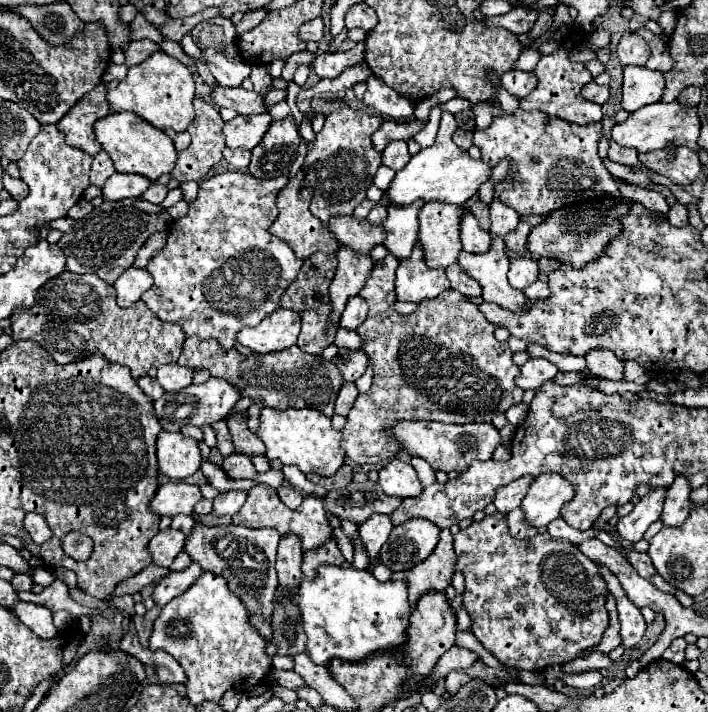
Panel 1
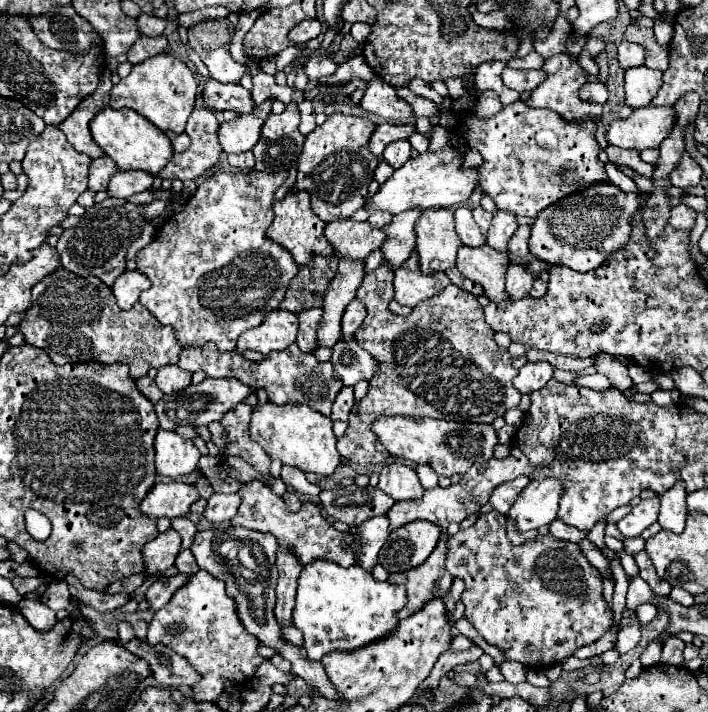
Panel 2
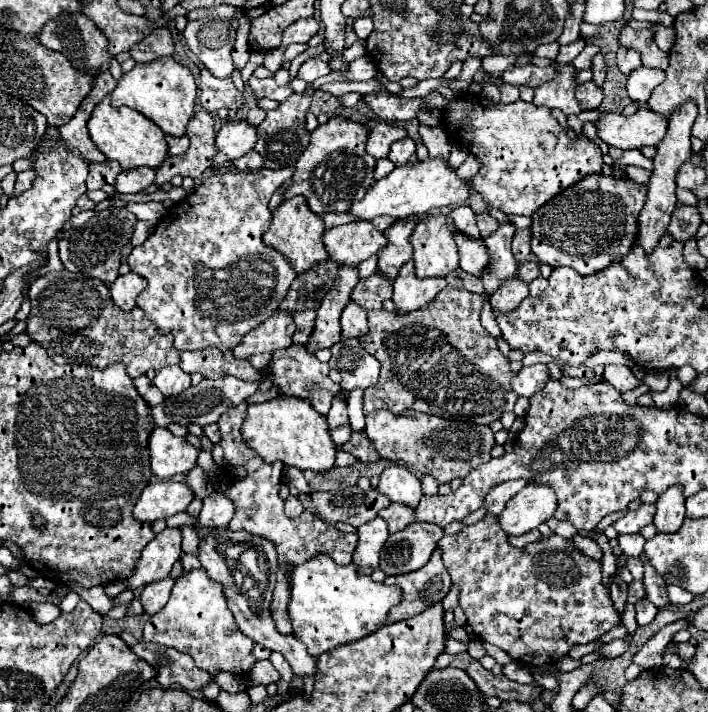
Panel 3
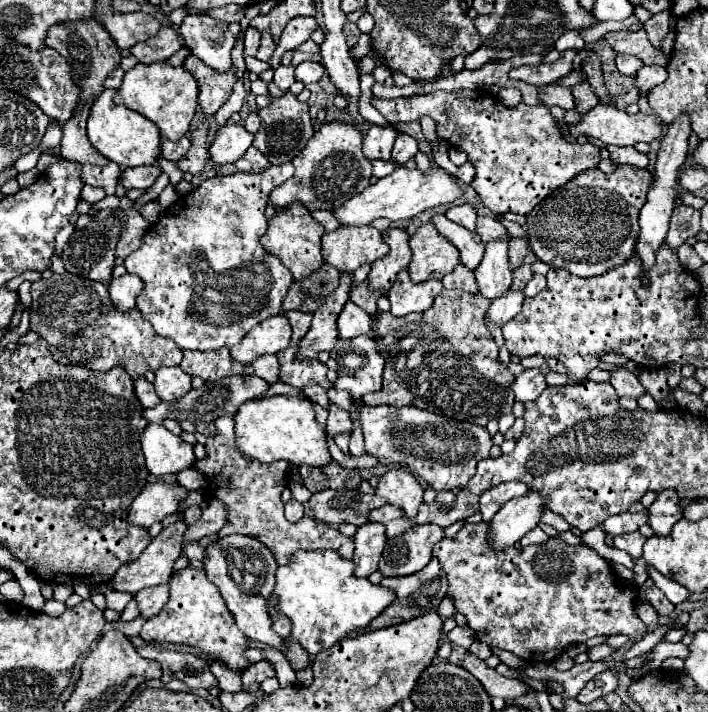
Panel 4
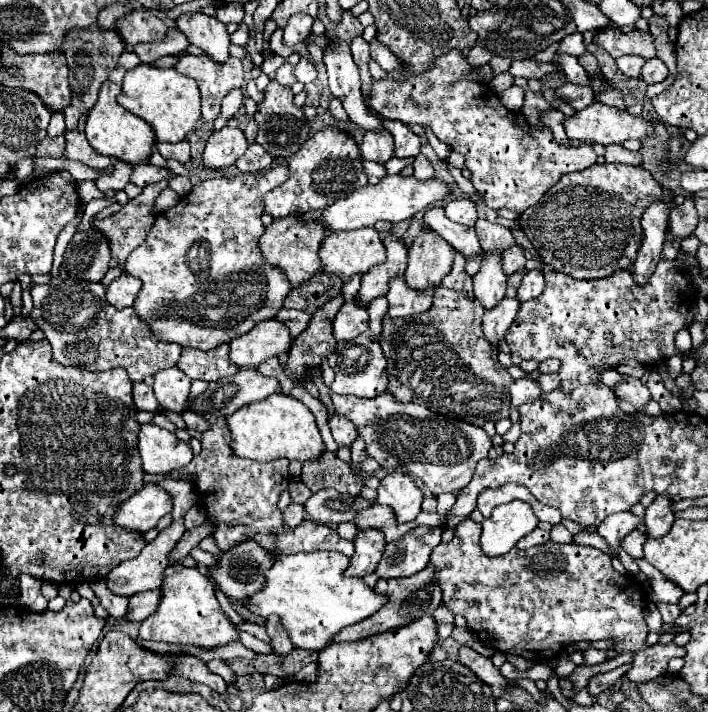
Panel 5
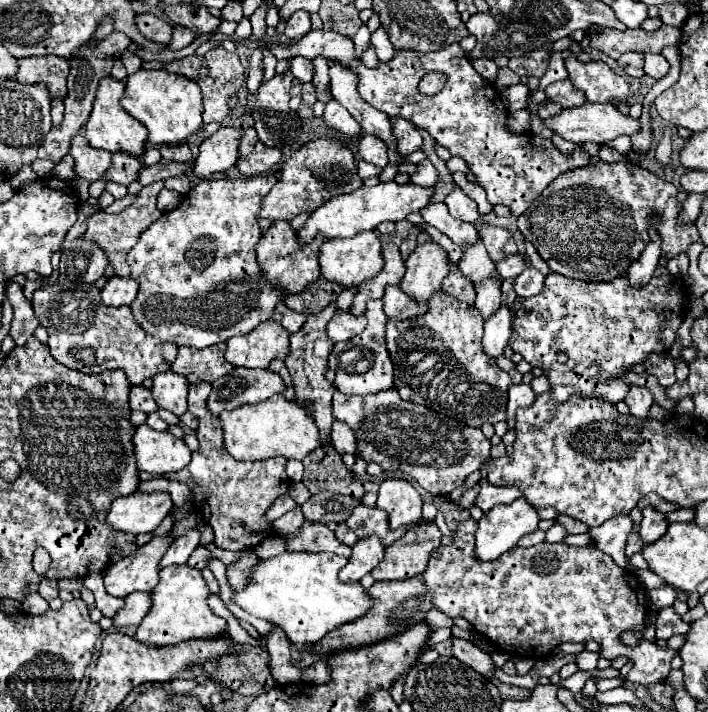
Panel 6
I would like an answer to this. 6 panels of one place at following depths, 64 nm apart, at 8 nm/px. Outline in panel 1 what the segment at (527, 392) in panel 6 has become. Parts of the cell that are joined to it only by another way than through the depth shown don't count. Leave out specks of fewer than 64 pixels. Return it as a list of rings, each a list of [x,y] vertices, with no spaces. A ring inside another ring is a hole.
[[[530,358],[522,368],[520,376],[516,378],[516,386],[522,390],[536,390],[540,388],[546,380],[552,380],[556,376],[558,368],[550,364],[548,360],[542,358]]]

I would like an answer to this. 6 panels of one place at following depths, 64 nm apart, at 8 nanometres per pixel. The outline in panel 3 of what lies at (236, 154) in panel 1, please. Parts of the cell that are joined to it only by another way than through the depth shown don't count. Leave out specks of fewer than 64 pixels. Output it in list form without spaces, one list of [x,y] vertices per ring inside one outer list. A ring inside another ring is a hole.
[[[250,150],[250,152],[246,152],[242,158],[238,158],[236,162],[232,162],[238,170],[242,170],[242,172],[252,172],[252,170],[260,170],[262,168],[262,156],[256,152],[256,150]]]

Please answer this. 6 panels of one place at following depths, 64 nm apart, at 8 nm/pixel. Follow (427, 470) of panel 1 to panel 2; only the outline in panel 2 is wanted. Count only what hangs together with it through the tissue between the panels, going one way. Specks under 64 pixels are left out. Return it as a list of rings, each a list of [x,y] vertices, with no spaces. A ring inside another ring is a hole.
[[[416,466],[416,472],[418,472],[418,478],[420,478],[424,490],[430,490],[430,488],[438,486],[438,474],[432,468],[428,468],[428,466]]]

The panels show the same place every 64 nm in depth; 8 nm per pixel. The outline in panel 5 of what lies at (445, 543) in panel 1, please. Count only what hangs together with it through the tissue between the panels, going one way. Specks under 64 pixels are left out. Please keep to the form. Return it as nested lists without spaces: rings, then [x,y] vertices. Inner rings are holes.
[[[428,566],[428,568],[424,568],[422,572],[418,572],[416,576],[410,576],[410,578],[394,578],[394,580],[380,578],[374,586],[374,592],[386,596],[388,602],[376,614],[368,616],[368,620],[362,620],[360,624],[354,624],[352,628],[340,630],[340,634],[336,634],[332,638],[332,642],[366,640],[370,636],[376,636],[376,634],[382,634],[382,632],[388,632],[388,630],[394,630],[394,628],[402,628],[402,626],[412,624],[414,620],[418,620],[426,614],[432,614],[440,606],[440,598],[442,598],[440,588],[432,582],[432,574],[434,574],[434,568]]]

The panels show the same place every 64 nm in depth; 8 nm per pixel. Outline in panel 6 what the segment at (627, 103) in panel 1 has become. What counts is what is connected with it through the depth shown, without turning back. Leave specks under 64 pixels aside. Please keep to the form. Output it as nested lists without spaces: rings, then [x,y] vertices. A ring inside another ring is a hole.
[[[646,54],[644,56],[644,72],[656,80],[664,78],[670,70],[668,60],[662,54]]]

